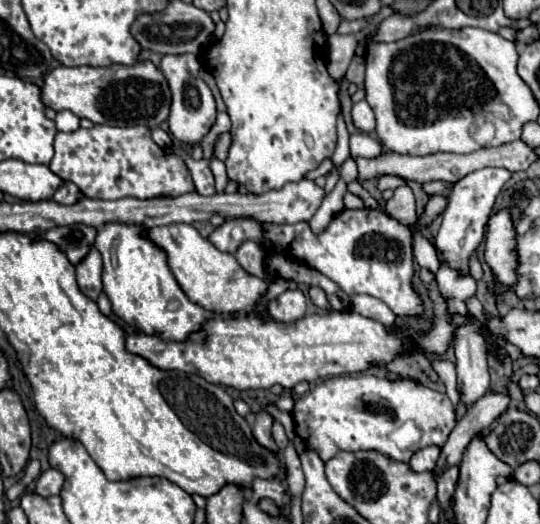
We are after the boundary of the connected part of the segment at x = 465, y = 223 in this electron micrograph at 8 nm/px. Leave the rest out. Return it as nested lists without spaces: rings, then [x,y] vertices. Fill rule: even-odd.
[[[482,168],[472,174],[466,174],[454,184],[452,194],[448,198],[448,206],[444,210],[442,226],[436,234],[436,248],[440,258],[448,258],[452,266],[460,266],[460,270],[468,270],[468,256],[474,254],[478,244],[482,242],[486,232],[486,220],[492,212],[496,196],[500,194],[502,186],[510,180],[510,176],[512,174],[504,168]]]

